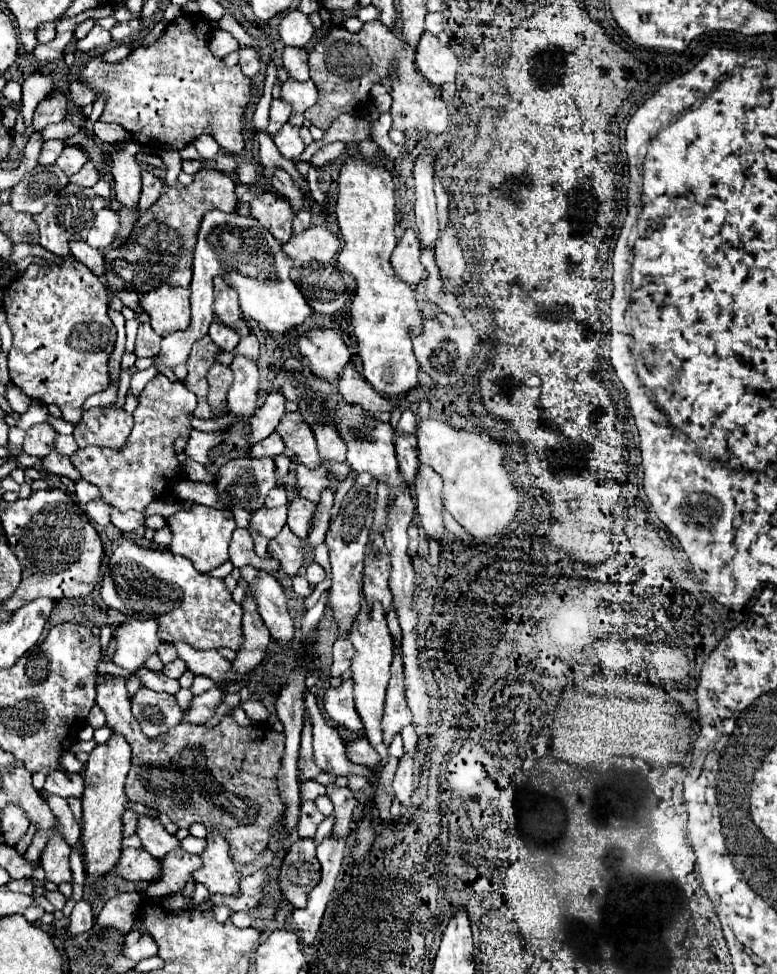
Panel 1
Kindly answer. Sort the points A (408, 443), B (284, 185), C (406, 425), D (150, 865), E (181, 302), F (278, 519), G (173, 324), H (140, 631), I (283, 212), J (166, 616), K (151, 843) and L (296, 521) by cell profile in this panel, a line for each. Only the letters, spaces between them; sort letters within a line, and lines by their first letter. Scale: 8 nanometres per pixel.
A
B
C
D
E G
F
H
I
J
K
L

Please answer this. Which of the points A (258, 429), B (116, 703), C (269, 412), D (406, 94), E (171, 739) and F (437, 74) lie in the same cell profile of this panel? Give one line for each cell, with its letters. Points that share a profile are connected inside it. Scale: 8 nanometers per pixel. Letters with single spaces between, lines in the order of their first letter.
A C
B E
D
F

